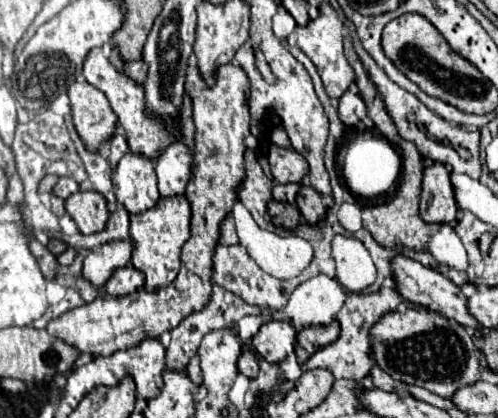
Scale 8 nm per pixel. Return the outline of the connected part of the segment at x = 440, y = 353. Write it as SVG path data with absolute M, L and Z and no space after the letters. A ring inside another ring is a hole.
M406 308L384 314L370 328L376 364L394 380L426 388L438 396L452 396L464 384L474 384L482 370L480 352L466 330L426 308Z

